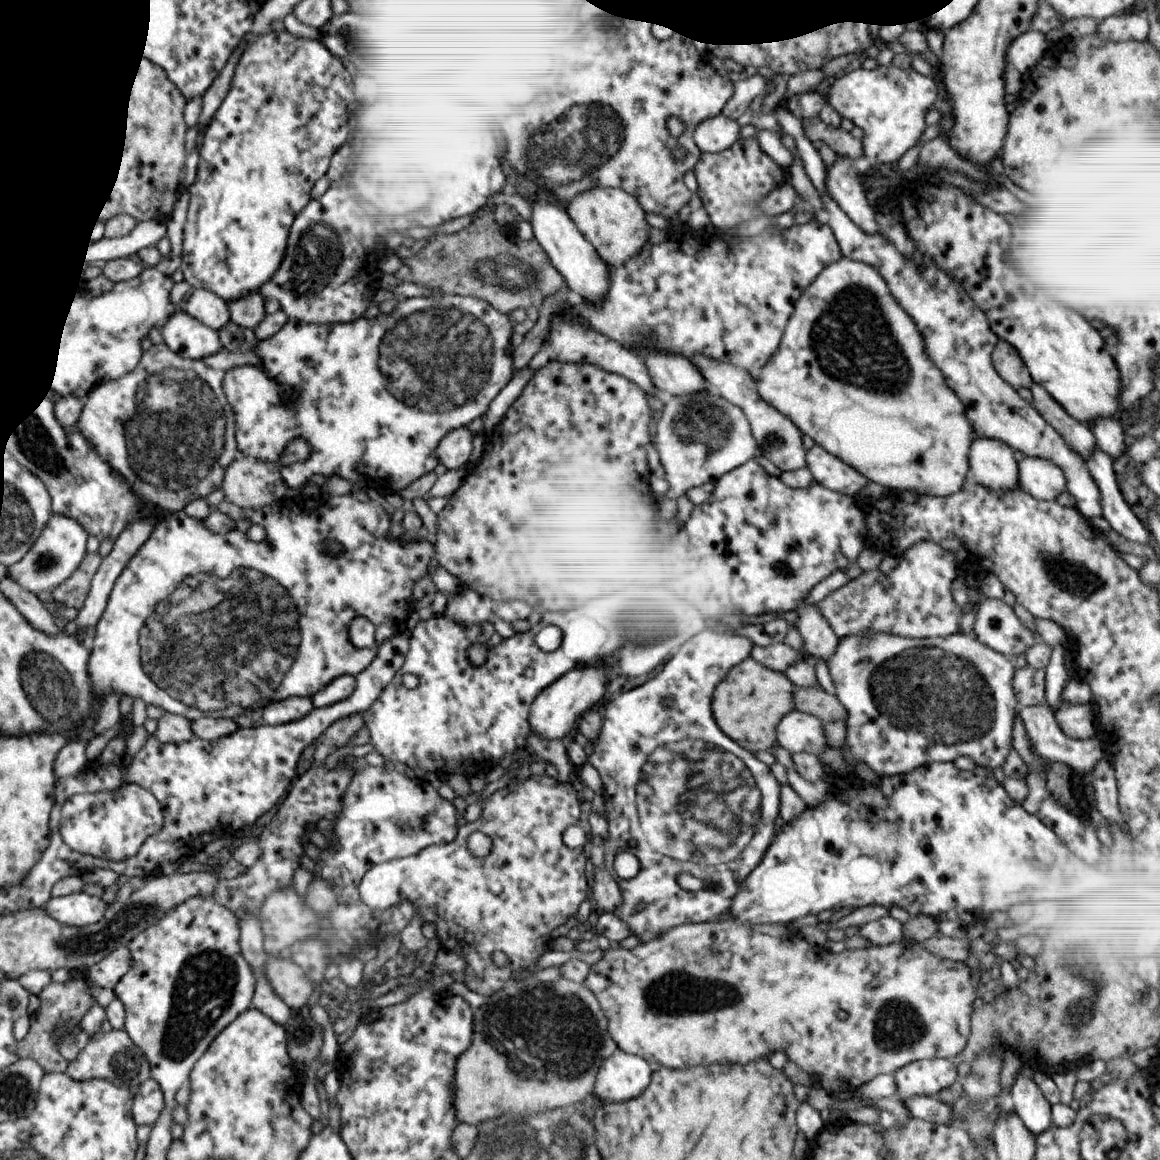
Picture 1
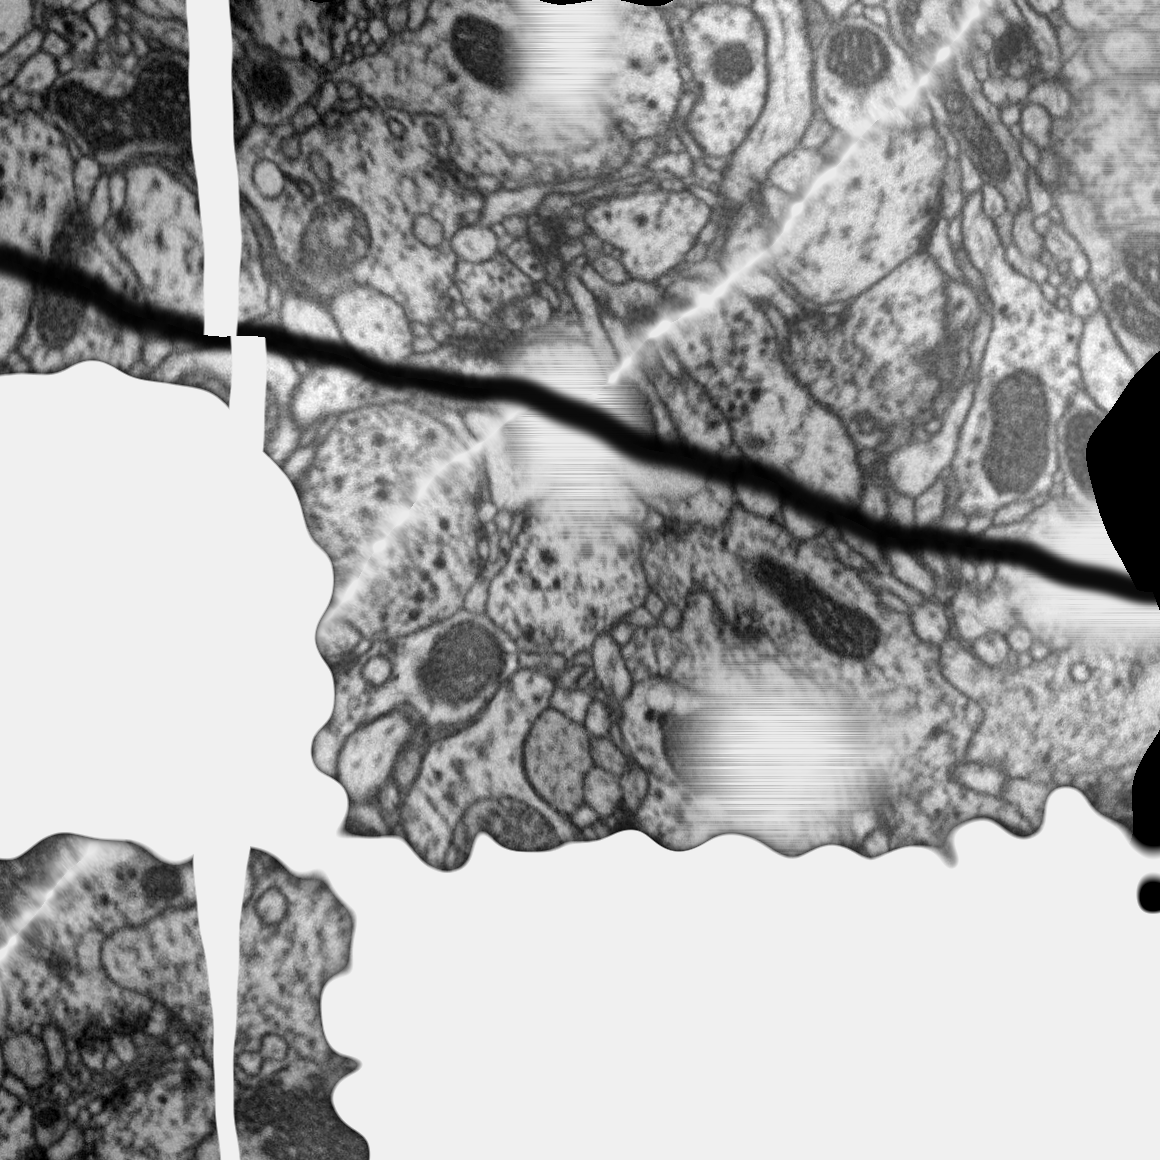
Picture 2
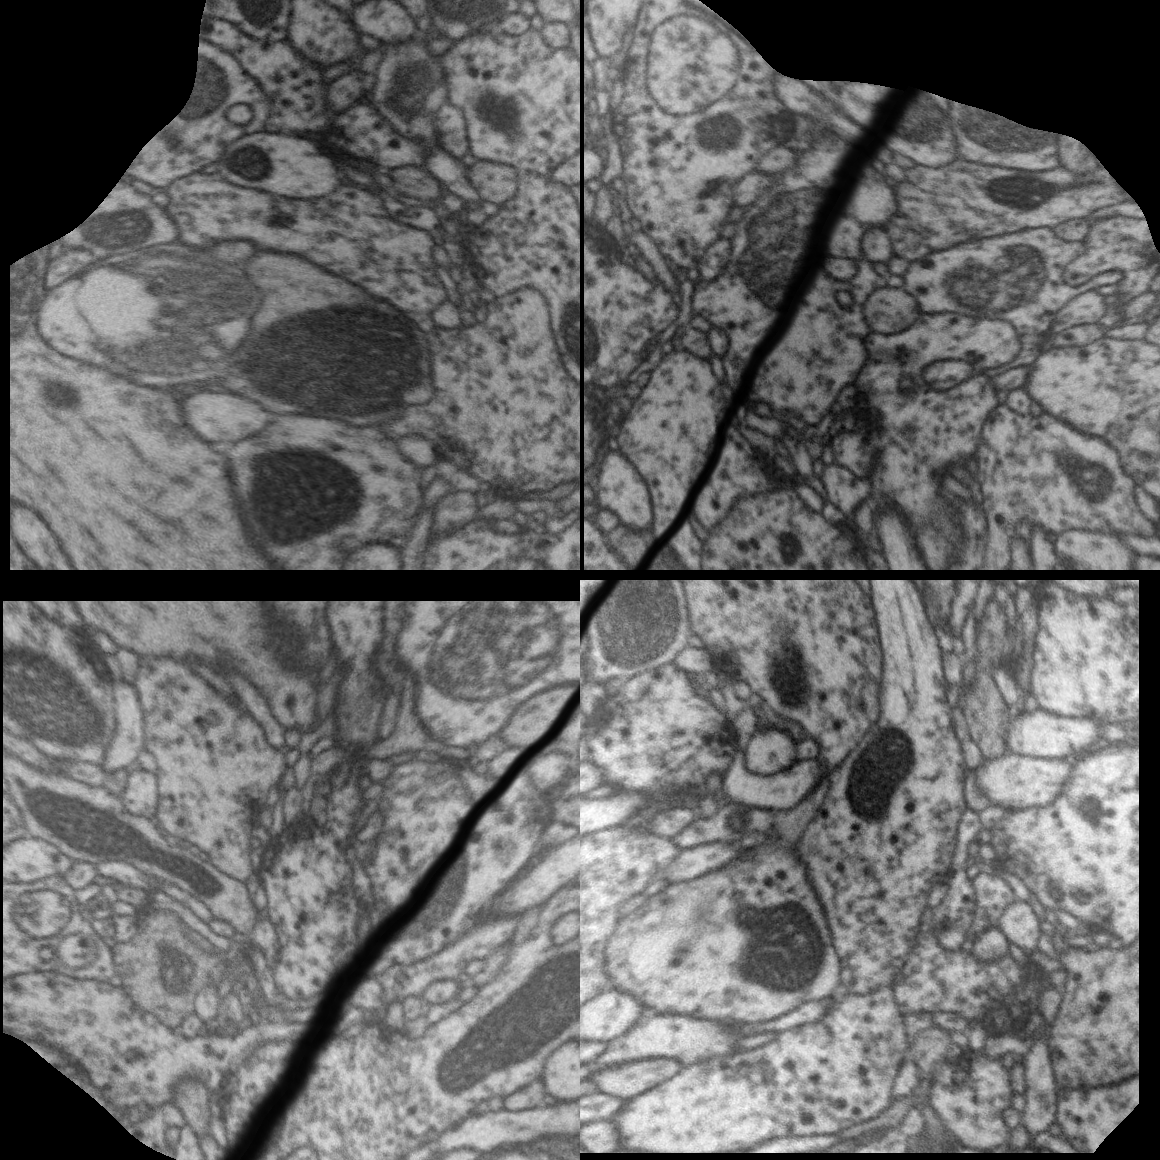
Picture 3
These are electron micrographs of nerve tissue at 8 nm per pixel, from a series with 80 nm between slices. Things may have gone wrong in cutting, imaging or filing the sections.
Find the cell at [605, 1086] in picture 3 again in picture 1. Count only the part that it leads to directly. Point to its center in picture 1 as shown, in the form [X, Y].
[1006, 361]

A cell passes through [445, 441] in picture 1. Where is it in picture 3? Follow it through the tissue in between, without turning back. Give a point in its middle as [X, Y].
[844, 490]

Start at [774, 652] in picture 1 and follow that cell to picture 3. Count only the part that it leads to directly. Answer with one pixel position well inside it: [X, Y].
[633, 596]

